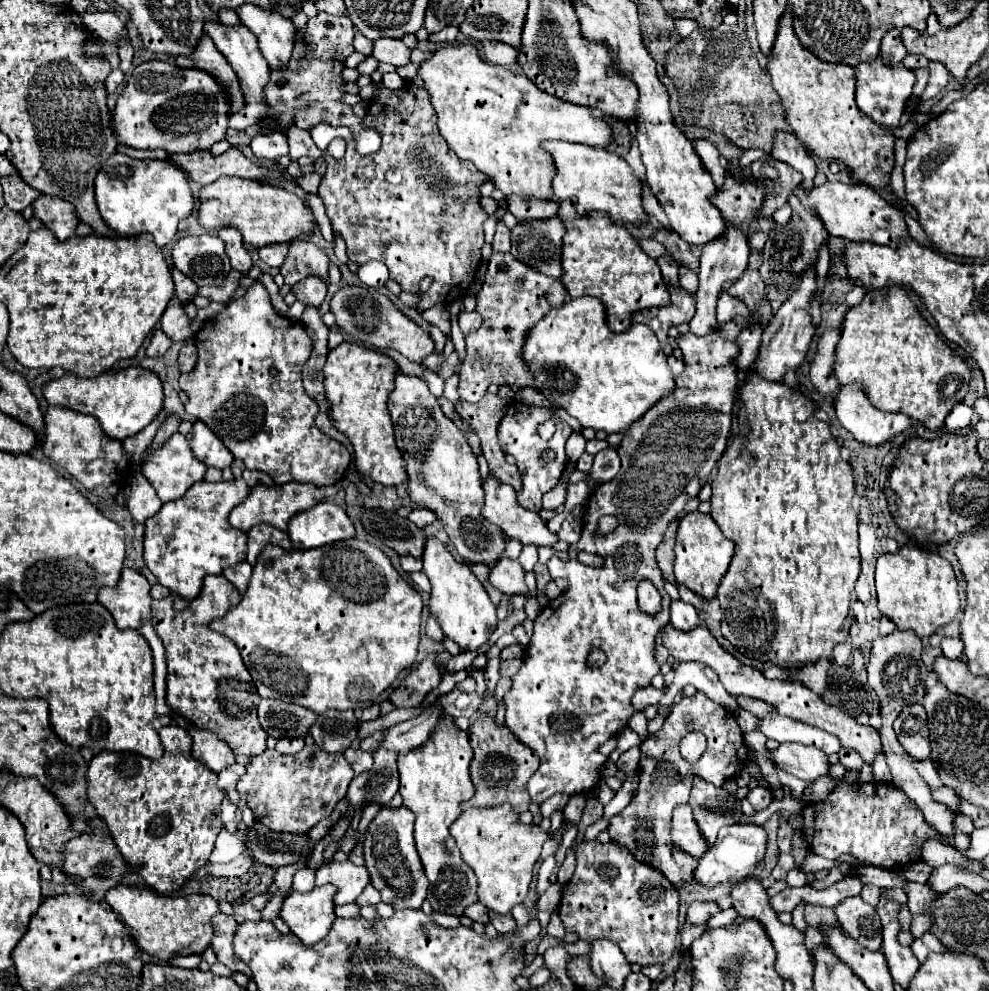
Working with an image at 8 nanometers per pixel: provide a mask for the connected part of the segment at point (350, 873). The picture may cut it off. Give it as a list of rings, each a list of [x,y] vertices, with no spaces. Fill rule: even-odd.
[[[332,860],[316,870],[316,886],[322,884],[334,884],[338,888],[334,902],[348,904],[356,902],[356,898],[370,884],[370,872],[366,870],[366,866],[356,866],[350,860],[344,862]]]

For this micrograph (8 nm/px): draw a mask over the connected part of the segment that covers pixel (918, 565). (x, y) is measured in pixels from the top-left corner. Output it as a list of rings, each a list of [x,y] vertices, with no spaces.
[[[906,544],[896,554],[884,554],[876,564],[878,608],[900,630],[914,630],[920,638],[938,632],[960,612],[958,580],[942,556],[924,556],[924,548]]]

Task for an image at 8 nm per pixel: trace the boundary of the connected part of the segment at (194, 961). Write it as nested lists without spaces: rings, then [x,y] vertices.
[[[200,954],[198,956],[180,956],[180,958],[170,960],[170,964],[172,966],[178,966],[178,968],[198,968],[200,962],[202,962]]]

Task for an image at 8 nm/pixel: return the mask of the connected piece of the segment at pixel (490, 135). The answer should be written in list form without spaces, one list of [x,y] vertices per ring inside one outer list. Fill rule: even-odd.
[[[460,44],[460,46],[444,46],[432,52],[418,68],[418,76],[424,80],[424,88],[430,94],[430,102],[438,114],[440,134],[446,138],[448,146],[462,158],[476,164],[476,168],[488,174],[498,190],[518,196],[536,196],[536,198],[552,198],[550,182],[554,178],[552,158],[540,148],[540,142],[550,140],[568,140],[590,146],[606,146],[610,142],[610,128],[592,116],[592,108],[576,106],[566,100],[558,100],[548,92],[536,88],[528,76],[514,74],[502,66],[488,64],[476,46]]]

